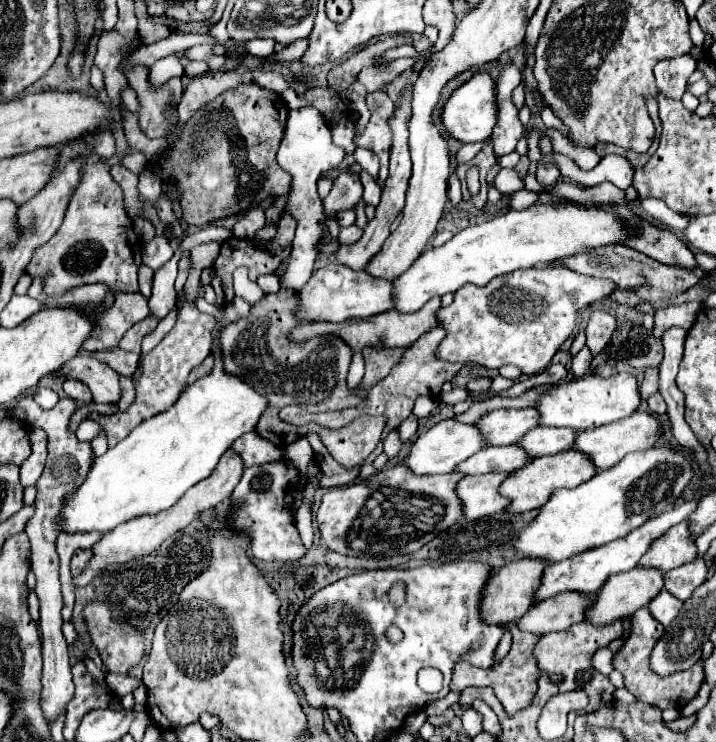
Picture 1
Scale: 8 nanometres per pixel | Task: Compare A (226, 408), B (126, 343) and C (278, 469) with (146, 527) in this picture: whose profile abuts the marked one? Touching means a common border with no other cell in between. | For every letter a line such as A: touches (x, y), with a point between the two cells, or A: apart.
A: touches (177, 500)
B: apart
C: touches (235, 486)

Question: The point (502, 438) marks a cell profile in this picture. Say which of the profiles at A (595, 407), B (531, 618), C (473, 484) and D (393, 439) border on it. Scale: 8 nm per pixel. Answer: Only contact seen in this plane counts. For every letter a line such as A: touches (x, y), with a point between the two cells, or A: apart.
A: touches (537, 413)
B: apart
C: apart
D: apart

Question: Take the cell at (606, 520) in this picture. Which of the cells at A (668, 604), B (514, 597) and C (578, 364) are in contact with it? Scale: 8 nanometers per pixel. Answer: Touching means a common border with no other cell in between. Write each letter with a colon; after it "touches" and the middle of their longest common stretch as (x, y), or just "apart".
A: apart
B: touches (533, 558)
C: apart

